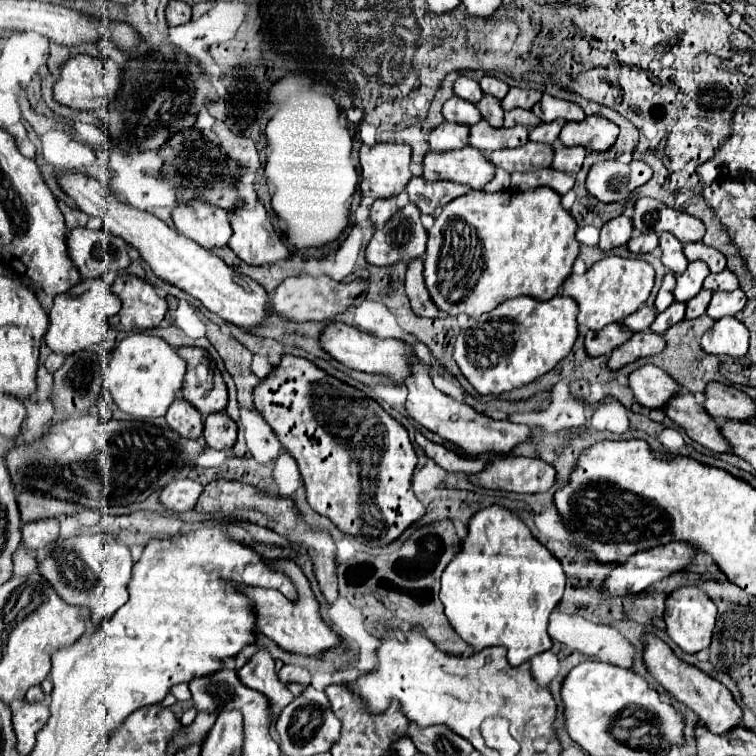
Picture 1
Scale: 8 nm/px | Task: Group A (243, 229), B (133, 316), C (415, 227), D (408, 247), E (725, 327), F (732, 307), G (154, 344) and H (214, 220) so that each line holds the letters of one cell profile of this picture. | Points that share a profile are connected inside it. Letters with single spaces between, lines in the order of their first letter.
A
B
C D
E
F
G
H

